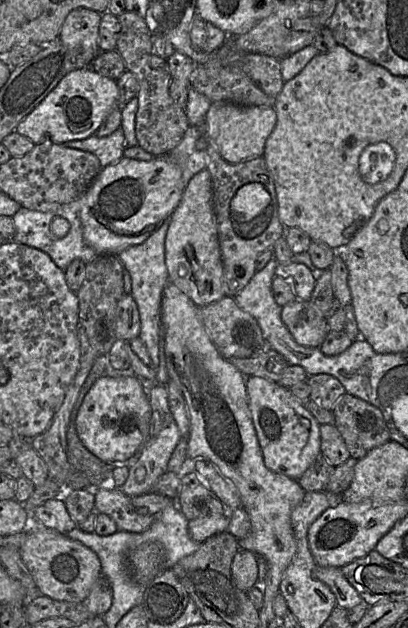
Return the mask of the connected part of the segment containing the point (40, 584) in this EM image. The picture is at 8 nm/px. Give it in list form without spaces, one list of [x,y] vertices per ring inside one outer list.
[[[42,527],[26,533],[19,551],[39,594],[54,600],[82,602],[101,572],[99,558],[93,550],[54,529]]]

